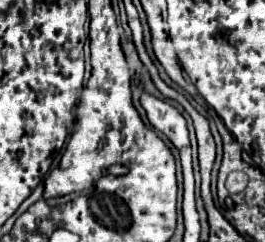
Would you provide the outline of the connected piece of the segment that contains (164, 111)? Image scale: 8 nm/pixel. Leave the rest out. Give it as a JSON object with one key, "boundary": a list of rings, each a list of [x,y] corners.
{"boundary":[[[142,93],[140,95],[140,105],[144,107],[152,127],[162,131],[172,141],[172,145],[176,149],[190,147],[186,119],[182,117],[182,113],[174,105],[166,103],[166,101],[150,95],[150,93]]]}

